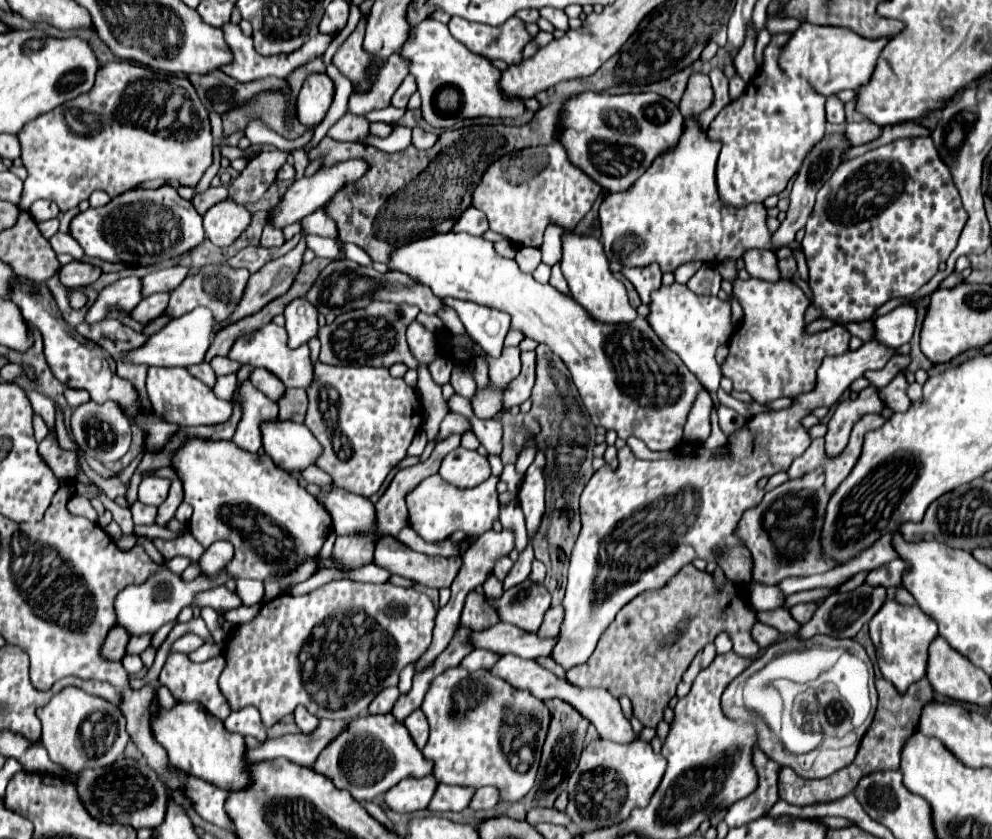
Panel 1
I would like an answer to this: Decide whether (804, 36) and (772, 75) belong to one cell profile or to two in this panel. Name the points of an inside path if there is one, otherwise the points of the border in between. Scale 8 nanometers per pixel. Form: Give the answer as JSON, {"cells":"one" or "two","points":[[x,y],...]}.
{"cells":"two","points":[[790,35],[788,43],[785,43],[781,47],[781,51],[778,52],[777,63],[779,63],[785,73],[800,75],[805,80]]}

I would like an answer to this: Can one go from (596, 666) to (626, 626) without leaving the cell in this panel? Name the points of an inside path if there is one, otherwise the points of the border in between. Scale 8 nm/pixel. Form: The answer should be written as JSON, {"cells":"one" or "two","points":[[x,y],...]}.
{"cells":"one","points":[[618,652]]}

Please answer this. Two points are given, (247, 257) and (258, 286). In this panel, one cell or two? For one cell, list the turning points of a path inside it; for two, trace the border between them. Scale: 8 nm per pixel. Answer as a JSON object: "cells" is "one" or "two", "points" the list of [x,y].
{"cells":"two","points":[[251,275],[255,274],[256,272],[259,272],[266,264],[268,264],[268,262],[271,262],[273,259],[279,258]]}

